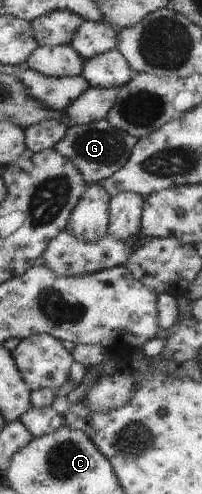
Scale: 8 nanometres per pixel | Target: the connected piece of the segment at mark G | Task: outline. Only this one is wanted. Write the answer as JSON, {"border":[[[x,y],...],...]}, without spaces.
{"border":[[[102,119],[67,126],[63,138],[53,146],[53,150],[61,158],[71,162],[75,170],[81,174],[86,185],[89,186],[109,178],[111,174],[122,168],[129,159],[135,142],[137,139],[129,136],[127,132],[114,128],[106,119]]]}

